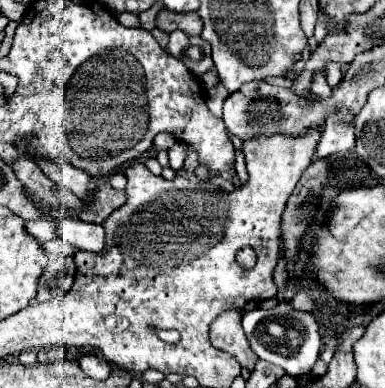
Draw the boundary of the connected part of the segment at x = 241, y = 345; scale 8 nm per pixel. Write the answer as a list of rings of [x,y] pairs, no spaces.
[[[225,311],[217,317],[217,321],[211,325],[211,343],[221,351],[231,353],[243,367],[253,371],[257,355],[251,351],[247,337],[241,329],[239,311]]]

